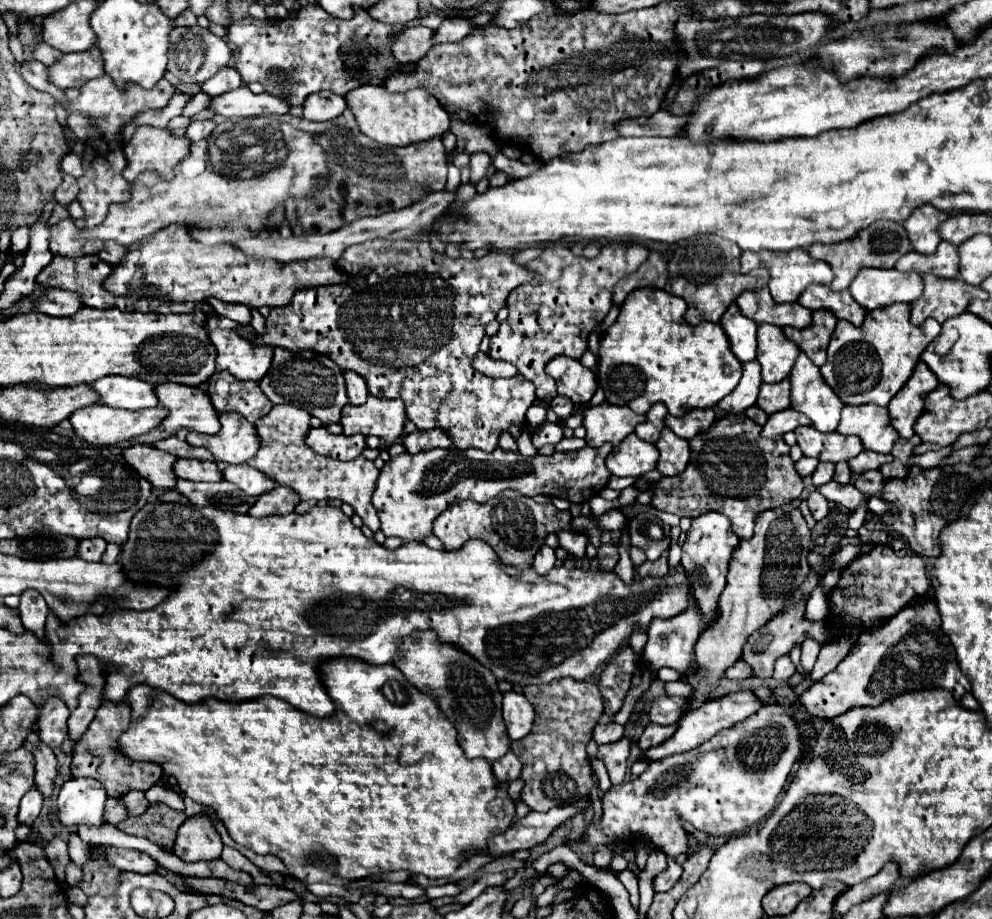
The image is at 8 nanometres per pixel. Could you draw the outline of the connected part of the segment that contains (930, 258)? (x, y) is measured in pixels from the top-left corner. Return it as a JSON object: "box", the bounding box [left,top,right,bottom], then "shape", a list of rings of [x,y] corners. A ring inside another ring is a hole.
{"box":[895,240,959,278],"shape":[[[943,240],[933,254],[917,254],[913,250],[909,254],[901,256],[899,262],[895,264],[895,268],[901,272],[917,272],[917,274],[931,272],[941,278],[955,278],[955,276],[959,276],[957,246]]]}

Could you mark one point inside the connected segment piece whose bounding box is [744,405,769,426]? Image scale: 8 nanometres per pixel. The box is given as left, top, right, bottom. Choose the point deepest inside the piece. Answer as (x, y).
(754, 413)

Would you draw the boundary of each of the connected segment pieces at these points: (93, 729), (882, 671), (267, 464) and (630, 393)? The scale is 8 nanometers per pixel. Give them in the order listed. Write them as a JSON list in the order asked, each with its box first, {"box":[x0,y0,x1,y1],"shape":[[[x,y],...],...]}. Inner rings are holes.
[{"box":[71,702,161,798],"shape":[[[105,702],[97,710],[93,722],[89,724],[87,732],[81,736],[81,740],[77,742],[77,748],[73,750],[71,776],[73,778],[77,776],[77,778],[95,778],[95,780],[101,780],[103,788],[107,790],[107,796],[111,796],[111,798],[121,798],[121,796],[125,796],[131,790],[143,790],[145,792],[151,784],[155,784],[155,782],[147,782],[147,780],[157,780],[161,776],[161,768],[157,764],[129,762],[127,756],[119,750],[119,742],[117,740],[127,730],[129,722],[131,722],[131,708],[127,706],[127,702],[121,702],[121,704]],[[97,768],[99,768],[99,772],[97,772]],[[151,768],[153,768],[155,778],[147,778],[147,774],[151,776]]]},{"box":[799,598,971,718],"shape":[[[933,598],[911,602],[879,630],[861,632],[851,652],[833,672],[815,682],[799,696],[811,716],[835,718],[855,706],[879,706],[881,702],[925,688],[949,690],[957,700],[971,690],[969,678],[961,672],[953,644],[941,628],[941,616]]]},{"box":[249,404,379,532],"shape":[[[289,404],[273,406],[271,412],[261,418],[255,428],[259,436],[259,450],[249,460],[249,464],[263,474],[269,474],[277,486],[289,486],[297,492],[301,500],[333,500],[339,498],[341,502],[351,504],[355,514],[363,518],[363,524],[369,526],[373,532],[379,530],[379,518],[373,510],[371,502],[375,490],[375,482],[379,476],[379,470],[375,464],[363,456],[351,460],[351,462],[339,462],[329,456],[321,456],[315,450],[311,450],[305,444],[305,434],[311,428],[311,414]]]},{"box":[597,288,743,416],"shape":[[[647,288],[633,290],[625,298],[615,324],[609,326],[601,336],[601,360],[597,366],[597,376],[605,388],[607,402],[629,406],[631,410],[637,410],[637,414],[647,414],[647,410],[657,402],[665,404],[673,416],[681,416],[691,408],[713,408],[739,384],[743,364],[735,354],[731,354],[729,338],[725,338],[721,324],[701,322],[699,326],[689,326],[683,318],[687,310],[683,298],[659,288],[653,290],[653,296],[653,300],[647,298]]]}]

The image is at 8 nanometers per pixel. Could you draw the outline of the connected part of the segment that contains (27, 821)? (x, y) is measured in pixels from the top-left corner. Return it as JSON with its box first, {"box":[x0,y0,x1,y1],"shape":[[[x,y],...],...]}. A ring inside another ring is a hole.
{"box":[17,788,43,826],"shape":[[[37,788],[29,790],[23,800],[21,800],[21,808],[19,808],[19,814],[17,814],[17,820],[19,824],[23,826],[33,826],[35,818],[39,816],[41,812],[41,806],[43,806],[43,796],[37,792]]]}

